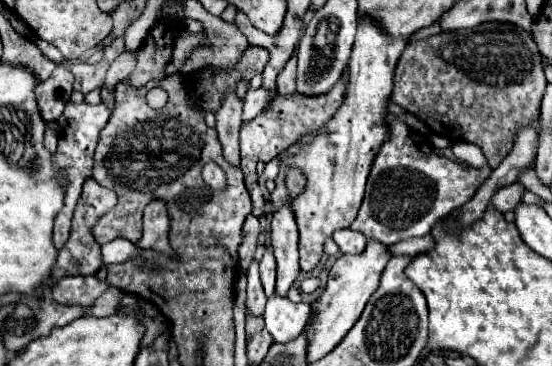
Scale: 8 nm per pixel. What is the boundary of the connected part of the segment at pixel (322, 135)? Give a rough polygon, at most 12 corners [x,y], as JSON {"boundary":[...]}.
{"boundary":[[359,17],[345,101],[281,161],[301,271],[357,217],[407,39]]}

